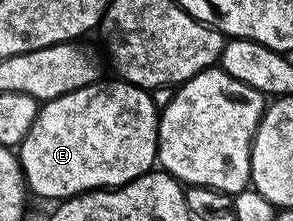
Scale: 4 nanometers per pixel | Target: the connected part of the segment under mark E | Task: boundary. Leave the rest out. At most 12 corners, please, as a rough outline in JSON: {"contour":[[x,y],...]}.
{"contour":[[112,79],[38,107],[19,145],[60,202],[154,167],[158,105]]}

